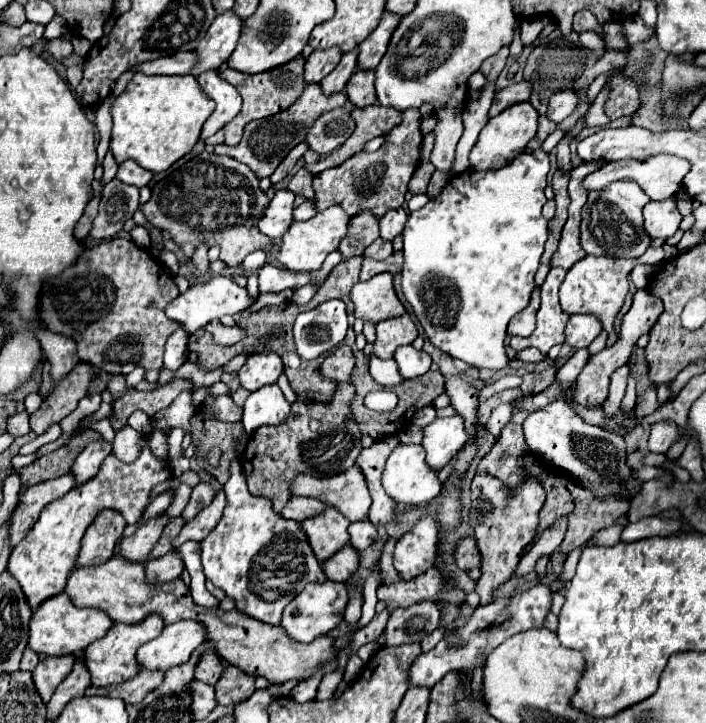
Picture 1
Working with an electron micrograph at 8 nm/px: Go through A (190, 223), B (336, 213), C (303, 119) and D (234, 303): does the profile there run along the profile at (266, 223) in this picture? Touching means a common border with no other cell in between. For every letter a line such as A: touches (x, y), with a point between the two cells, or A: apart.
A: touches (260, 219)
B: touches (287, 229)
C: apart
D: apart

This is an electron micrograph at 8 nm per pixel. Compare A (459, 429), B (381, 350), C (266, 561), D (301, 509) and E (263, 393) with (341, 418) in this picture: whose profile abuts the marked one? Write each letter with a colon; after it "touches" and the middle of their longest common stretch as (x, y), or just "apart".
A: apart
B: apart
C: touches (253, 493)
D: touches (285, 505)
E: touches (274, 424)

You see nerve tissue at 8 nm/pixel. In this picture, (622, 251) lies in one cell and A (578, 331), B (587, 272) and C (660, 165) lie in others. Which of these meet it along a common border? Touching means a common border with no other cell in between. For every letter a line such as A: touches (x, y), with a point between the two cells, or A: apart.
A: apart
B: touches (618, 257)
C: touches (624, 179)

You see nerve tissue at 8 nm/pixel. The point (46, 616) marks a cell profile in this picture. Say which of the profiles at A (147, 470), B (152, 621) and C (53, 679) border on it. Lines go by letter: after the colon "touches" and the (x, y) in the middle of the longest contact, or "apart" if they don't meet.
A: touches (46, 599)
B: touches (99, 639)
C: touches (61, 655)

